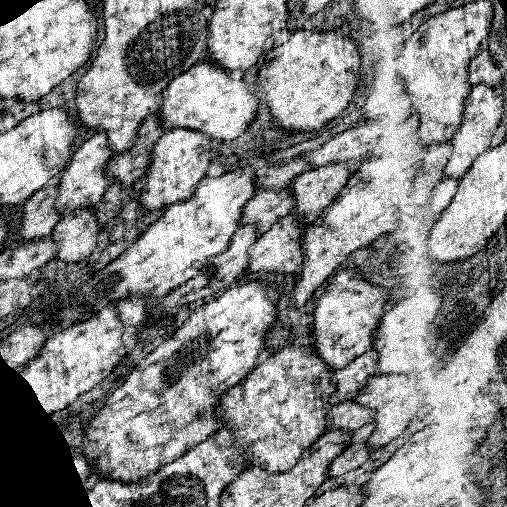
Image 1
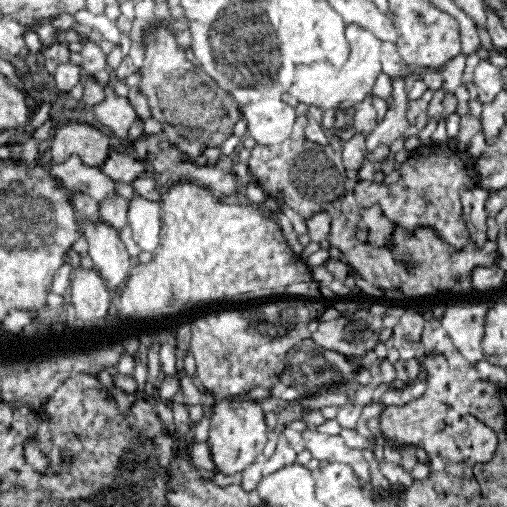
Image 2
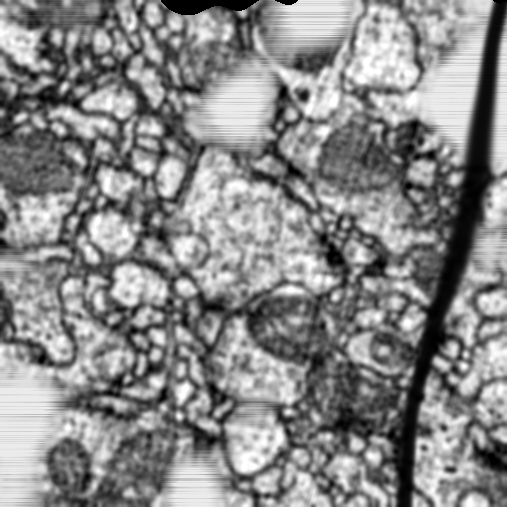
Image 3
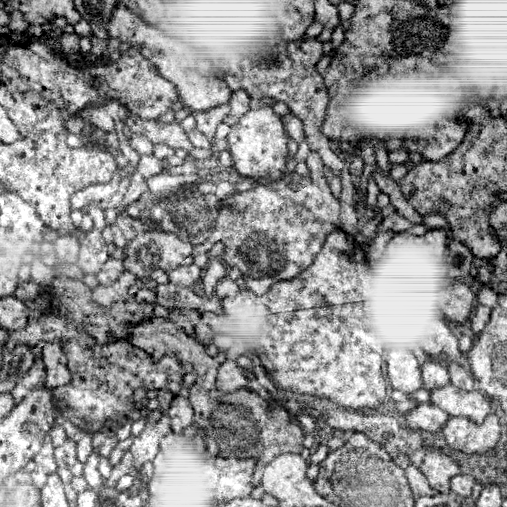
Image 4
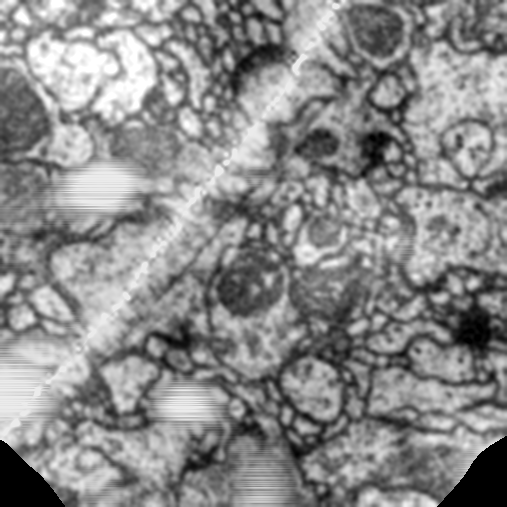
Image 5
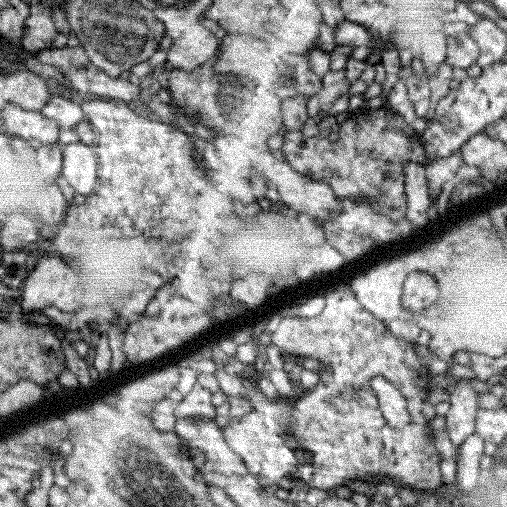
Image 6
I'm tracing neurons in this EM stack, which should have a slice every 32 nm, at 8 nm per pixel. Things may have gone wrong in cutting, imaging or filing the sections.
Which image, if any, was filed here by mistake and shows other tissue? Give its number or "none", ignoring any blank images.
1

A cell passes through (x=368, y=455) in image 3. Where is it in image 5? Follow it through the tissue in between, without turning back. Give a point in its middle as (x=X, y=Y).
(x=387, y=302)

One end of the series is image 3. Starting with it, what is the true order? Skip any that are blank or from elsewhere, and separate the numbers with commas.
3, 5, 2, 4, 6

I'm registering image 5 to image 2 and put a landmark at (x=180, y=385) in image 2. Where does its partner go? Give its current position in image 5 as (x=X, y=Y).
(x=242, y=399)

